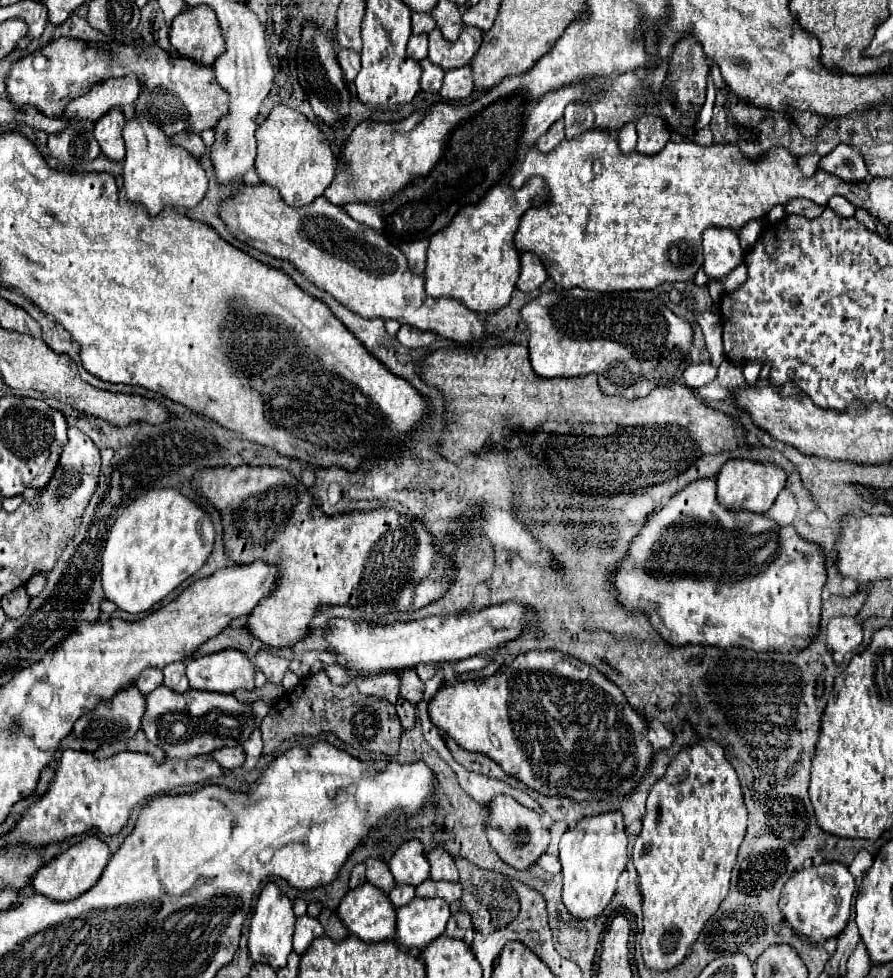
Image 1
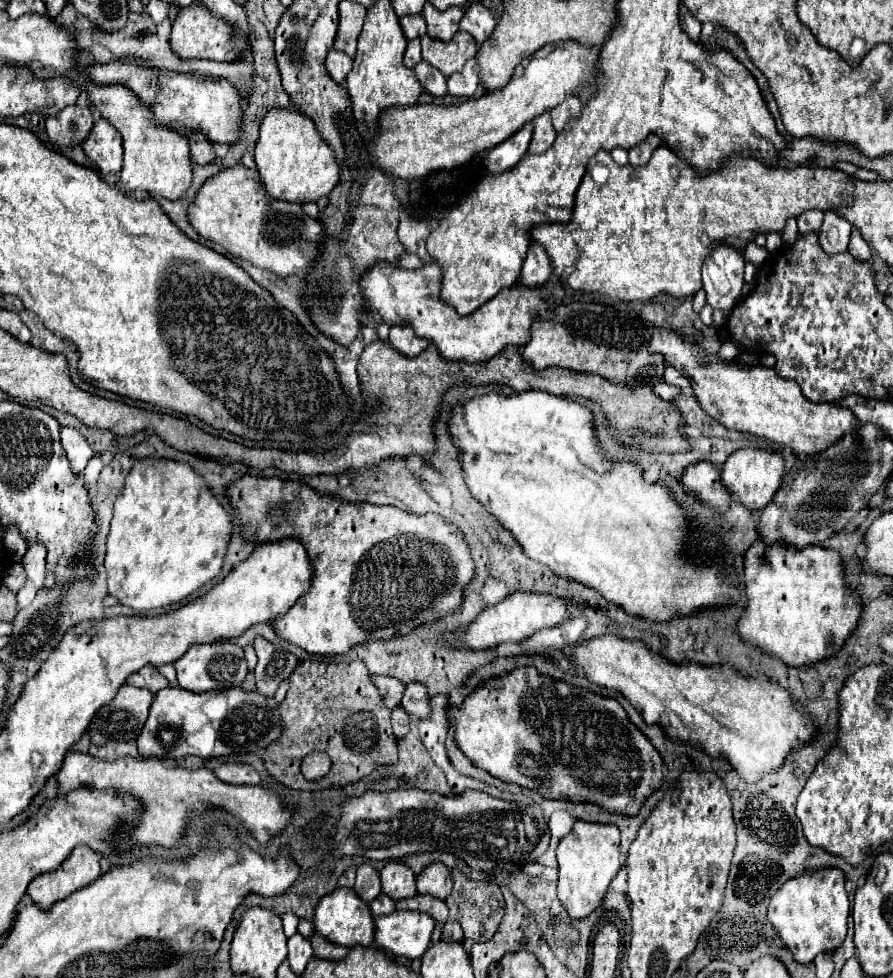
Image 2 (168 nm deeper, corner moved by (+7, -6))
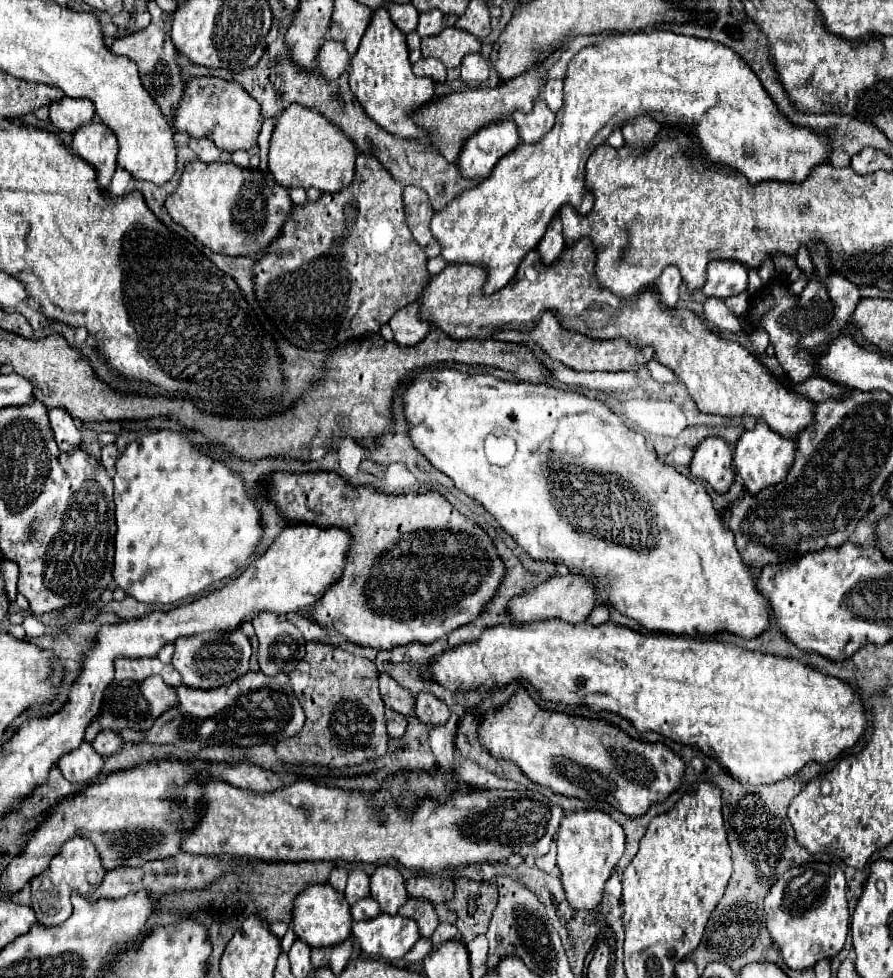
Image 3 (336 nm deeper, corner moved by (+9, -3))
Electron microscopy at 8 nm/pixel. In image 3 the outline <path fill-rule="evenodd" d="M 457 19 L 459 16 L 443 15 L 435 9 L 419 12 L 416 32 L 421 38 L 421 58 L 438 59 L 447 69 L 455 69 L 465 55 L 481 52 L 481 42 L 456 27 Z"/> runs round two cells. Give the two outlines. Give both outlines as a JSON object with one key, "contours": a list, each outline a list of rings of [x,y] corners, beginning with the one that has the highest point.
{"contours":[[[[435,9],[419,12],[416,32],[420,34],[420,38],[438,36],[446,30],[446,27],[455,26],[457,19],[459,16],[443,15],[441,11]]],[[[456,26],[446,27],[438,36],[421,38],[421,58],[438,59],[447,69],[460,66],[465,55],[480,53],[476,36]]]]}

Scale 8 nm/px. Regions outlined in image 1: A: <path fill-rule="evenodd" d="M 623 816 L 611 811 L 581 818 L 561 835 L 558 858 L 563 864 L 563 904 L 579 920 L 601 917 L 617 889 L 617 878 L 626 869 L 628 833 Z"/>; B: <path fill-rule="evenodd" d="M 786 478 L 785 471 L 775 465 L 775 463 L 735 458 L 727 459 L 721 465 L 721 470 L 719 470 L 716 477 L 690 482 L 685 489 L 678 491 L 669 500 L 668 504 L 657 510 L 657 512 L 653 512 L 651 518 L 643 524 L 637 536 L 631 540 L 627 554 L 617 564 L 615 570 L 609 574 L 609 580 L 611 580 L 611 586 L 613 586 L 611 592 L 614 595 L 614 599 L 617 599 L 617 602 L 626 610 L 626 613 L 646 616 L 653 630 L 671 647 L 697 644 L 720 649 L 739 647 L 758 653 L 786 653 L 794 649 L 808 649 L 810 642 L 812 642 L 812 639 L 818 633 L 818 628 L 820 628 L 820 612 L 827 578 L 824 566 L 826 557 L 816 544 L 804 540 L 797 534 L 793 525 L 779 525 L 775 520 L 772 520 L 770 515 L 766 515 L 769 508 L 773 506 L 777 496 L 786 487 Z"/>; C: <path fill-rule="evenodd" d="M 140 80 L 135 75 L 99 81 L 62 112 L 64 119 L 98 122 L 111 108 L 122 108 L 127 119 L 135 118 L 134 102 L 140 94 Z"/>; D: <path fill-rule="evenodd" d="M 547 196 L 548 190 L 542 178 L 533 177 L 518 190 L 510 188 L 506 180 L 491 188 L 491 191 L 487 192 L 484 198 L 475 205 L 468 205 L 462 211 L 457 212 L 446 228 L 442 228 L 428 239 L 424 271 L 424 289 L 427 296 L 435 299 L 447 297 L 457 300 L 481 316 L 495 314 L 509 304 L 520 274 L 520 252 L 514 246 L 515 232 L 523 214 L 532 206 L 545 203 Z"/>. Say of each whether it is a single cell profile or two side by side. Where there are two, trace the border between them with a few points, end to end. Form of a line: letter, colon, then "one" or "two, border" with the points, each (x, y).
A: one
B: two, border (714, 477), (715, 497), (725, 508), (731, 511), (745, 510), (765, 514)
C: one
D: one

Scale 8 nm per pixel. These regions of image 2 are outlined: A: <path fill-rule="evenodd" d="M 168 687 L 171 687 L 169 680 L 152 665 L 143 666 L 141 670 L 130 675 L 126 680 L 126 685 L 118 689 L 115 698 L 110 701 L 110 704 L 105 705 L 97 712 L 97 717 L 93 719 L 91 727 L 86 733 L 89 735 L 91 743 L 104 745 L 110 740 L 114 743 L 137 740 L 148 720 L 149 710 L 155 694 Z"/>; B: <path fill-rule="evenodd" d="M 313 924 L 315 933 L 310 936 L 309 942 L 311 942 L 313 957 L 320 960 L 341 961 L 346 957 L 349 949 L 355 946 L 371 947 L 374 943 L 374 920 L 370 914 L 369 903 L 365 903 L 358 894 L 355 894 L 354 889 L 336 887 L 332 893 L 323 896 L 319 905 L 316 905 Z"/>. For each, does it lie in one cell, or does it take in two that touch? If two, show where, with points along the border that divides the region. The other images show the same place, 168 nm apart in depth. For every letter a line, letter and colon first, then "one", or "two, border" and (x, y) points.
A: two, border (126, 685), (147, 688), (154, 695)
B: two, border (315, 933), (332, 941), (348, 949)

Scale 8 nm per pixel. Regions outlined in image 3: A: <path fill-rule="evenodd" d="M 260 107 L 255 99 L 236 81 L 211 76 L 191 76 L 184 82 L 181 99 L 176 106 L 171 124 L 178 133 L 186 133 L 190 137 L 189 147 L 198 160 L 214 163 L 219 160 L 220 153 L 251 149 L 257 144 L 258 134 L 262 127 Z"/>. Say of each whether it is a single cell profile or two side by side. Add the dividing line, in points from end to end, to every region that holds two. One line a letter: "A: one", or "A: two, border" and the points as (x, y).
A: two, border (190, 138), (207, 137), (221, 151)

